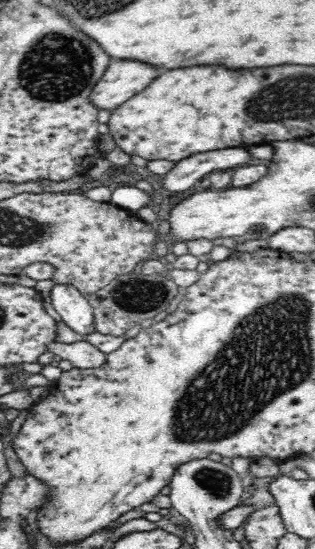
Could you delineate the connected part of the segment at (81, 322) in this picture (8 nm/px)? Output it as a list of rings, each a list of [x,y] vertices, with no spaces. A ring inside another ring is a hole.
[[[54,283],[50,291],[50,299],[55,311],[73,331],[77,331],[83,337],[96,332],[92,305],[77,288]]]

